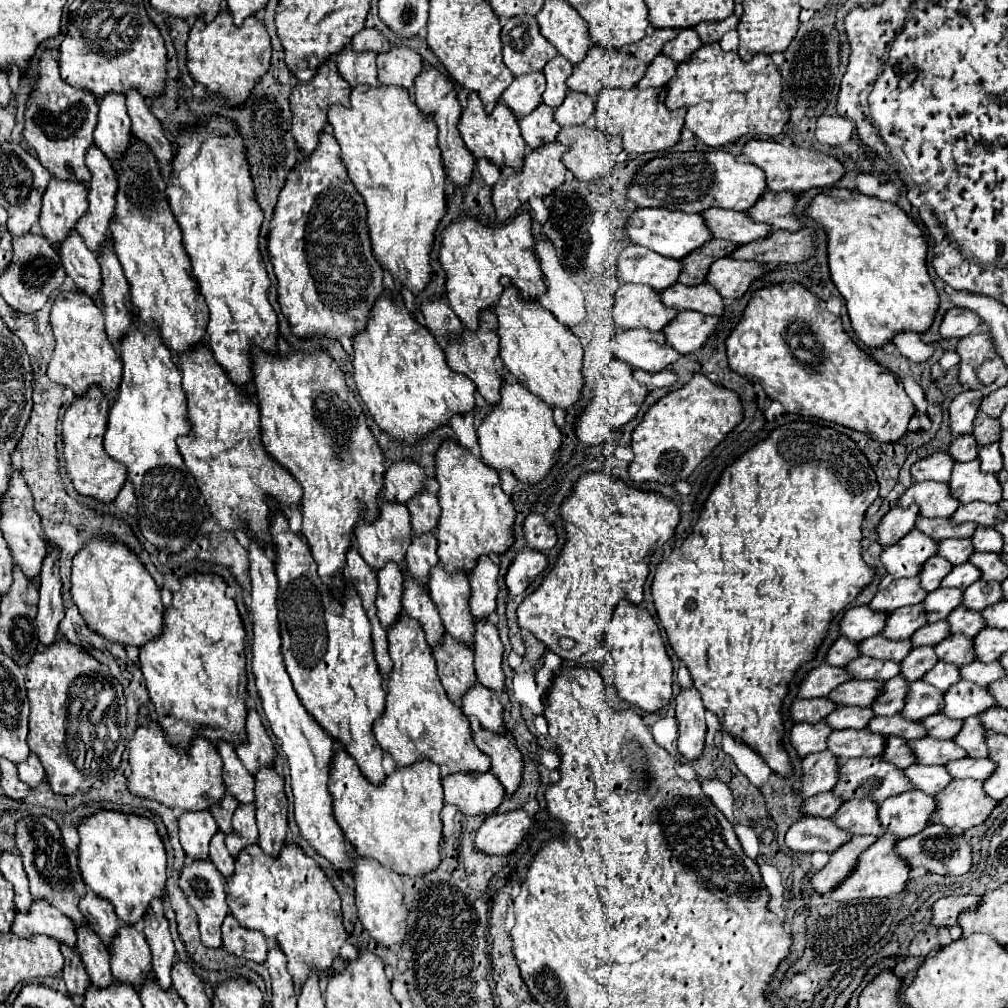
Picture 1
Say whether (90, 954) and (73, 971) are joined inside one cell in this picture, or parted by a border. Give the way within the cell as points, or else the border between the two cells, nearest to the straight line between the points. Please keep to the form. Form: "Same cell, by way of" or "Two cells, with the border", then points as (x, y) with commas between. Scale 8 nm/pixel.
Two cells, with the border (75, 950), (80, 955), (81, 961), (83, 962), (85, 969), (87, 970), (90, 979), (90, 986)

